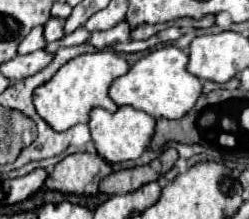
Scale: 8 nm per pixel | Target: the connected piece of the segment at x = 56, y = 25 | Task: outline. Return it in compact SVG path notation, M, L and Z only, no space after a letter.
M50 18L46 24L44 24L44 36L46 36L46 42L58 42L66 36L64 32L64 20L62 18Z

